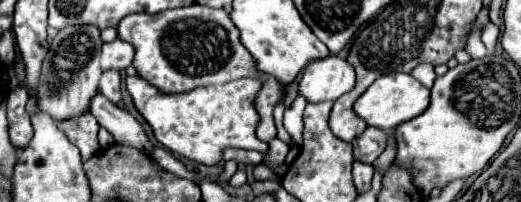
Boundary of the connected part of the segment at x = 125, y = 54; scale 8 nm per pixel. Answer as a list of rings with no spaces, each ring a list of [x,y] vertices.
[[[114,39],[110,43],[102,45],[102,55],[100,55],[100,65],[102,71],[114,69],[114,71],[124,71],[128,65],[132,65],[134,57],[134,47],[128,45],[122,39]]]

